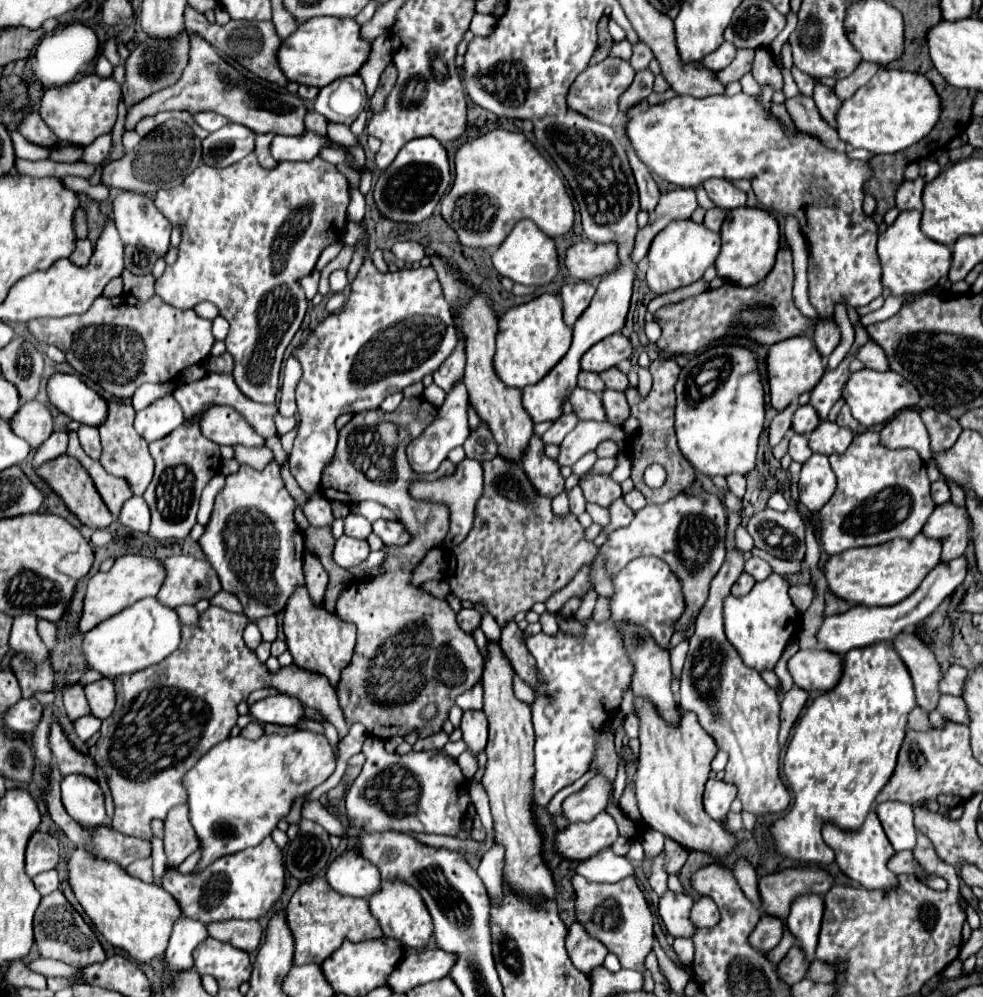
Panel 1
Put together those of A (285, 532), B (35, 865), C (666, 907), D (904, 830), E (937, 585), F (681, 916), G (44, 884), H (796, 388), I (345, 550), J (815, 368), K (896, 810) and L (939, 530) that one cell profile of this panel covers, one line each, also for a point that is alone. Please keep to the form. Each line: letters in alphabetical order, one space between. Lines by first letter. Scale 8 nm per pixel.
A
B
C F
D K
E
G
H J
I
L

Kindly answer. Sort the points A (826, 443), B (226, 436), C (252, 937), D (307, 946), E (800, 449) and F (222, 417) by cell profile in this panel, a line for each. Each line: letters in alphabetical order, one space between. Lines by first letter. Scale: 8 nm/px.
A
B F
C
D
E

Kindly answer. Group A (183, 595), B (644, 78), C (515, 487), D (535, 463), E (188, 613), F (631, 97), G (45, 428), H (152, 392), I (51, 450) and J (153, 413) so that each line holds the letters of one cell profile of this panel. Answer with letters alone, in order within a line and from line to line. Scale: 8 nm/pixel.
A
B F
C
D
E
G
H
I
J

